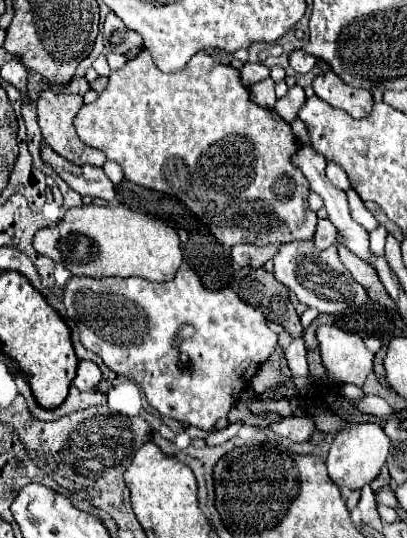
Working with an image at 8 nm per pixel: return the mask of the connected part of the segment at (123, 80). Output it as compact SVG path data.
M141 50L123 68L111 72L107 88L93 104L83 104L74 126L85 144L103 150L123 168L127 180L179 198L203 224L215 224L215 230L221 230L221 240L229 240L229 246L311 240L315 232L317 214L307 204L307 178L291 164L291 152L299 148L291 126L277 112L249 100L239 70L215 62L203 50L183 70L171 74L161 72L151 54Z

